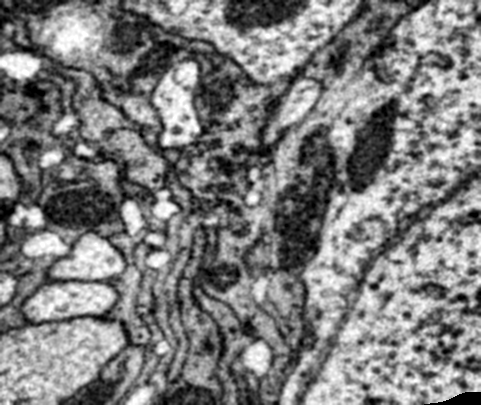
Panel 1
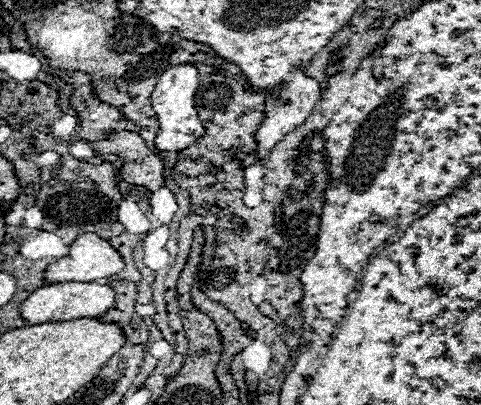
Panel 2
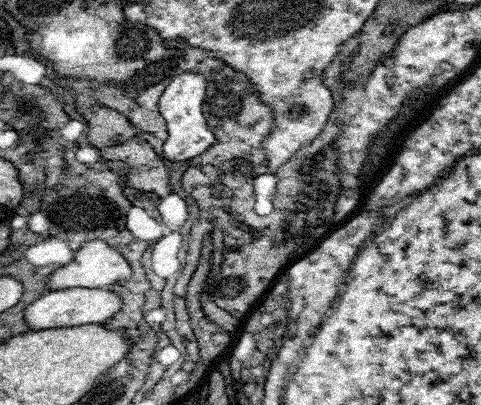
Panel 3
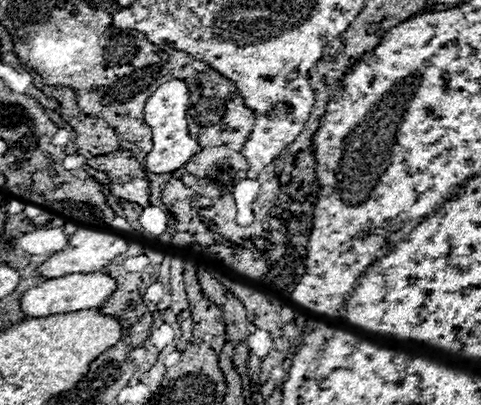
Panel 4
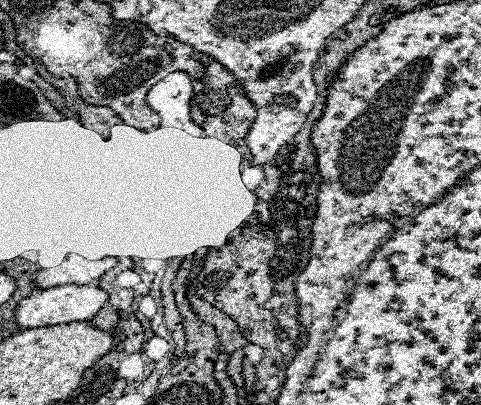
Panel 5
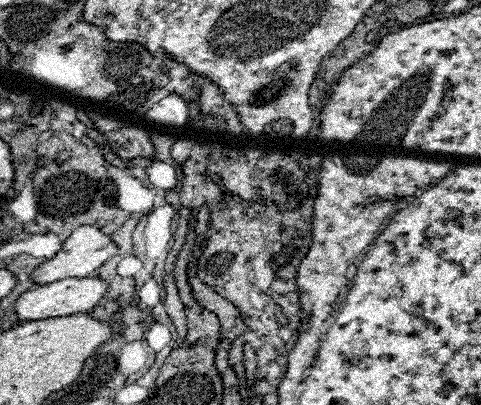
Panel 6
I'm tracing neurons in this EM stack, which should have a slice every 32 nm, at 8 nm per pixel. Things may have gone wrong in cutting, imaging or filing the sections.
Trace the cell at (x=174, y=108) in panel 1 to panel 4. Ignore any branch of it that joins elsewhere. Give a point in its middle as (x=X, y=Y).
(x=166, y=112)

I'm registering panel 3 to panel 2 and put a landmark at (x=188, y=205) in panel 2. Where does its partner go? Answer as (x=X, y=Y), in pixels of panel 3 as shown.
(x=199, y=213)

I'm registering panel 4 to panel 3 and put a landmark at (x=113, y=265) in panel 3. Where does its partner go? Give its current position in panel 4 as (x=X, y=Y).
(x=110, y=244)

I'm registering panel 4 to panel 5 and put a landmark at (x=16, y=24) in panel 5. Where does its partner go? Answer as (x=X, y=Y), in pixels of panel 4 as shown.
(x=11, y=36)

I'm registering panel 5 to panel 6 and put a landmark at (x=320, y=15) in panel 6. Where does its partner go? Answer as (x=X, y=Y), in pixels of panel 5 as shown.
(x=322, y=0)

